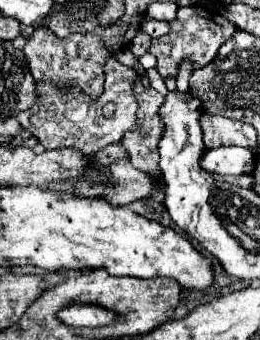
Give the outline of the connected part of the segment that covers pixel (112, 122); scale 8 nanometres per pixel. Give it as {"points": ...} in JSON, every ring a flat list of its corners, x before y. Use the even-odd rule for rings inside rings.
{"points":[[113,56,105,62,105,92,97,98,91,98,83,92,73,92,71,88,59,88,53,80,35,82,39,102,31,106,31,110,23,110,17,114,21,126,31,132,45,150,53,148,75,148,87,154,95,154,101,148,119,142,127,130,135,128,135,110,137,100,133,96,133,82,137,80,137,72,119,64],[107,102,115,104,113,116,103,116,103,106]]}

